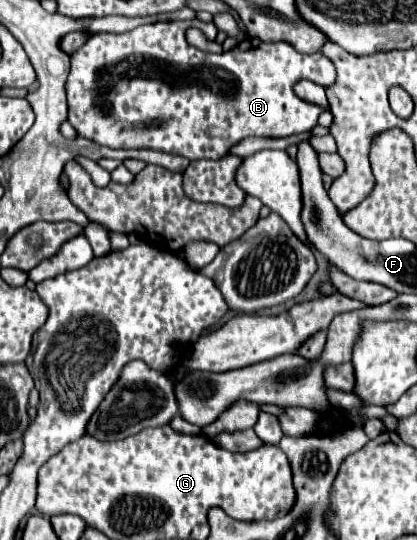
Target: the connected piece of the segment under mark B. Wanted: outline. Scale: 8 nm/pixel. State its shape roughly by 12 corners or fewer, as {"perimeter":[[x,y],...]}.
{"perimeter":[[200,19],[96,33],[68,121],[112,149],[220,159],[312,131],[336,67]]}

